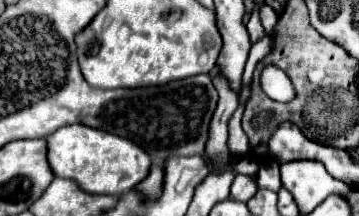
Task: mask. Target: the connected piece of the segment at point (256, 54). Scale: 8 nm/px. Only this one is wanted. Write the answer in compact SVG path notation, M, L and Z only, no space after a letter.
M264 34L258 42L252 44L252 50L250 50L250 56L248 56L248 62L246 62L246 68L244 68L244 84L248 84L248 80L250 80L252 74L254 74L256 64L258 64L264 56L270 54L272 46L274 46L274 40L272 40L272 36L268 36L268 34Z

